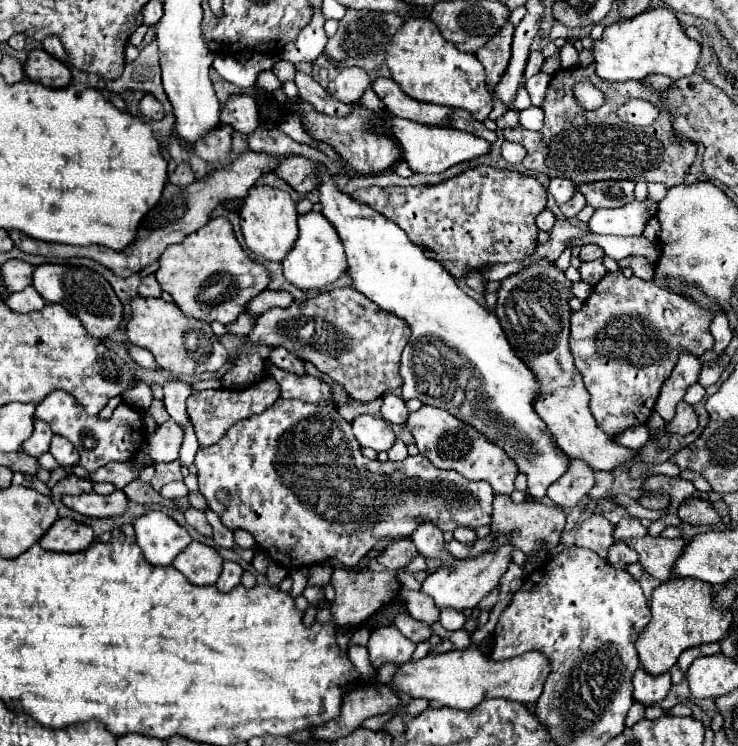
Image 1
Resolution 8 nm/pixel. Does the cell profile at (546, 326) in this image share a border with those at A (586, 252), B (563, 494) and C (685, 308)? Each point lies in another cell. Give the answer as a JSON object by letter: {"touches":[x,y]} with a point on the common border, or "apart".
{"A":"apart","B":{"touches":[583,460]},"C":{"touches":[582,381]}}

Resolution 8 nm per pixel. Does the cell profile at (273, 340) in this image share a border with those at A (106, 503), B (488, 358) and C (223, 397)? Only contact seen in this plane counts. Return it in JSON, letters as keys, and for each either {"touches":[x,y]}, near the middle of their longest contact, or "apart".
{"A":"apart","B":{"touches":[394,315]},"C":"apart"}

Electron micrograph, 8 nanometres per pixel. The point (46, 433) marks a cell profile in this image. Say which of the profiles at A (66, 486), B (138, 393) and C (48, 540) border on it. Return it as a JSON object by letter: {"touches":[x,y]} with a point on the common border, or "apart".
{"A":"apart","B":"apart","C":"apart"}

